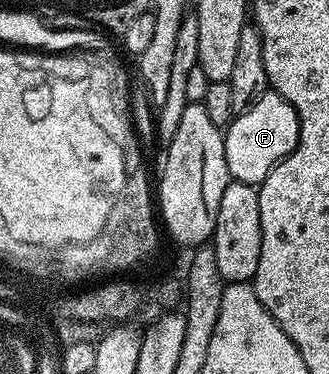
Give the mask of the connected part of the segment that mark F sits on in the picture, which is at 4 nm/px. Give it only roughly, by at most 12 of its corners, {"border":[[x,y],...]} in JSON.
{"border":[[268,91],[226,126],[232,181],[256,187],[299,142],[299,116]]}

